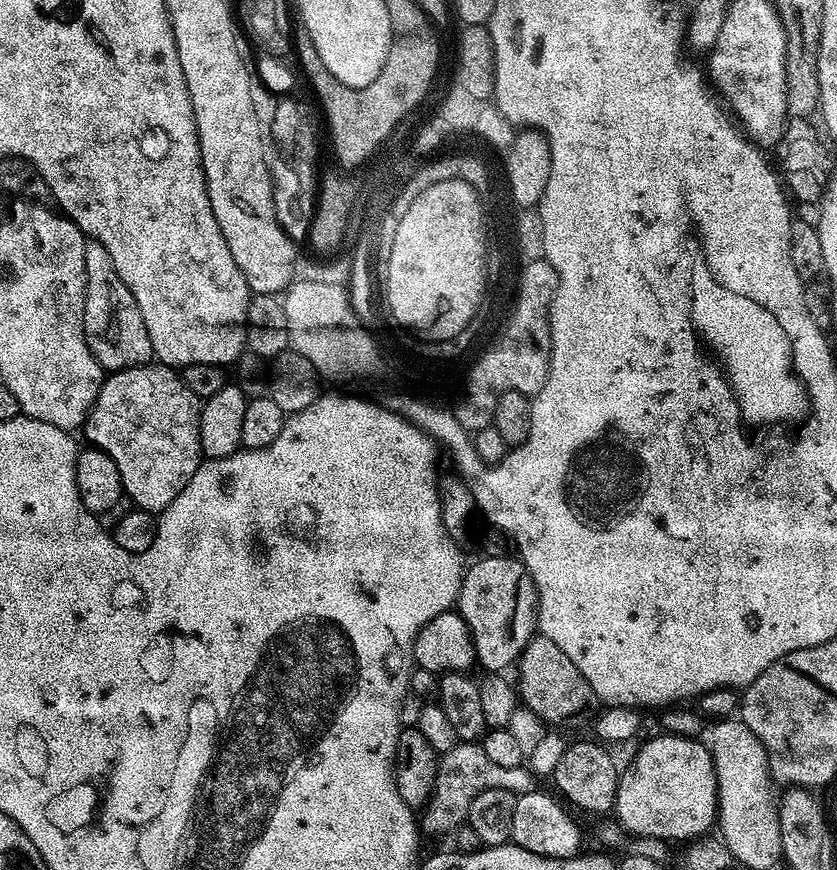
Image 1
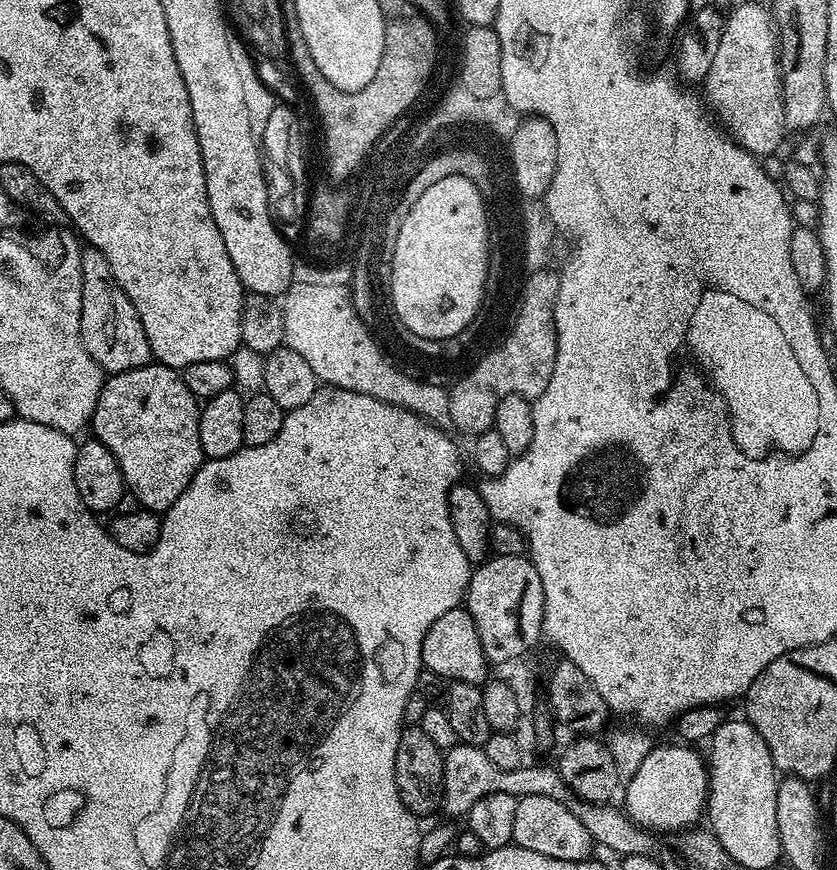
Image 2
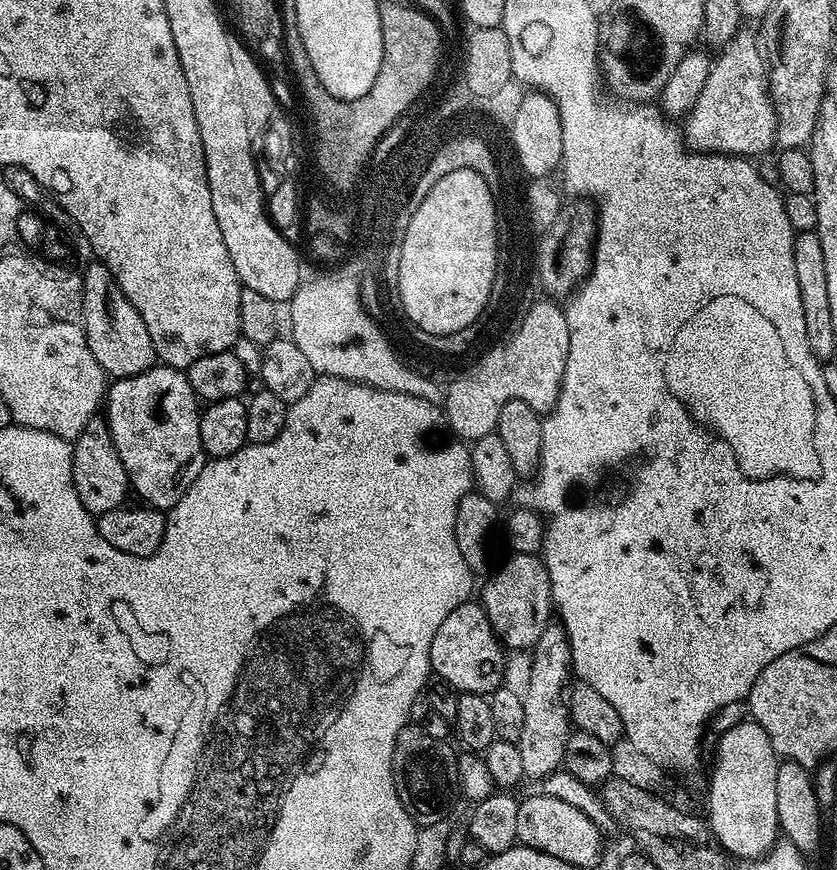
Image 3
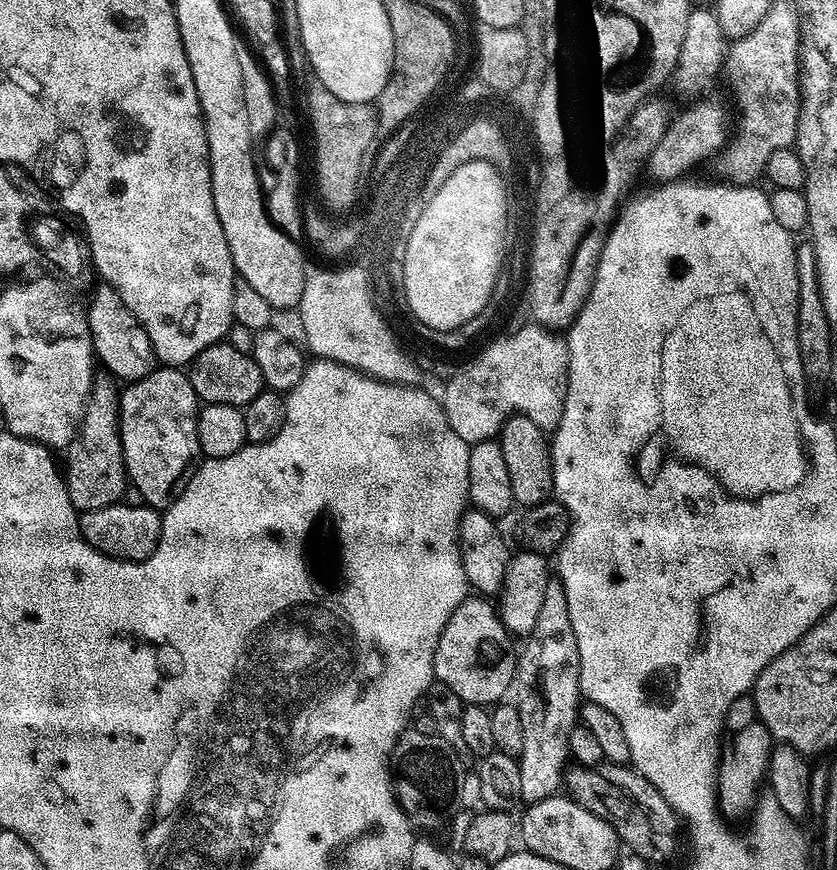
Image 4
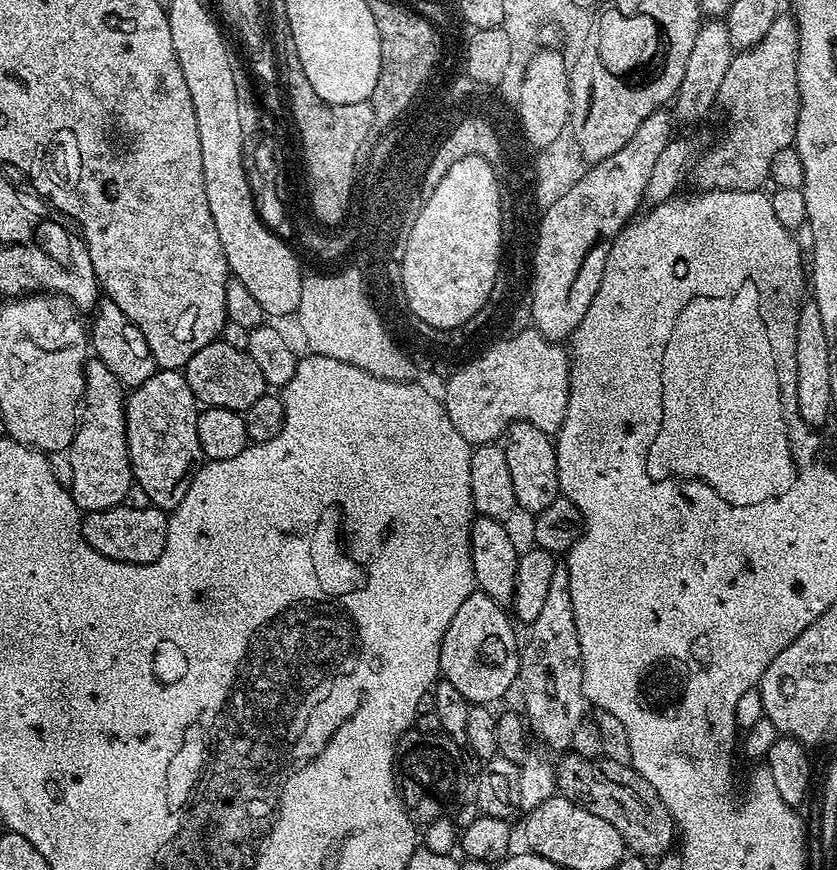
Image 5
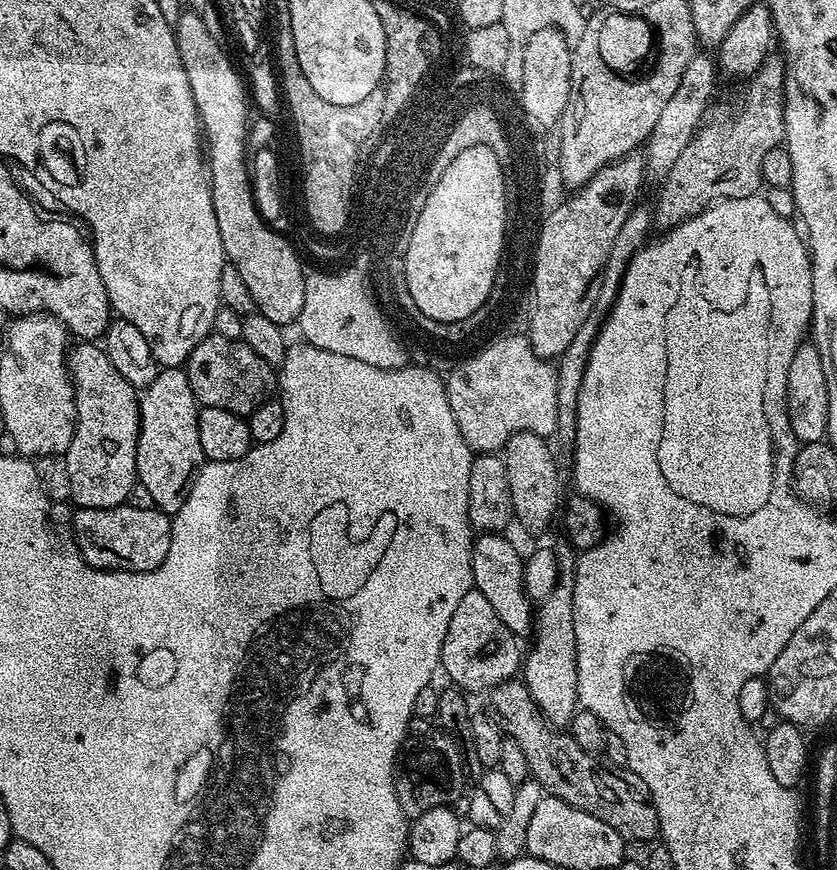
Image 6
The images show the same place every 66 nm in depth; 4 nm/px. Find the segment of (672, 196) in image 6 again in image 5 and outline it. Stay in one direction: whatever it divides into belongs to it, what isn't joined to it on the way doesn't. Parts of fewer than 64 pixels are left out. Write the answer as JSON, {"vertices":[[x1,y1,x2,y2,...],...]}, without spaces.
{"vertices":[[778,18,766,34,752,48,733,55,718,89,716,104,724,111,724,124,728,129,690,165,690,178,700,192,754,192,763,189,768,180,770,161,778,150,793,147,796,139,796,114,800,109,800,96,796,93,796,55,800,53,800,39,796,33,795,19]]}

